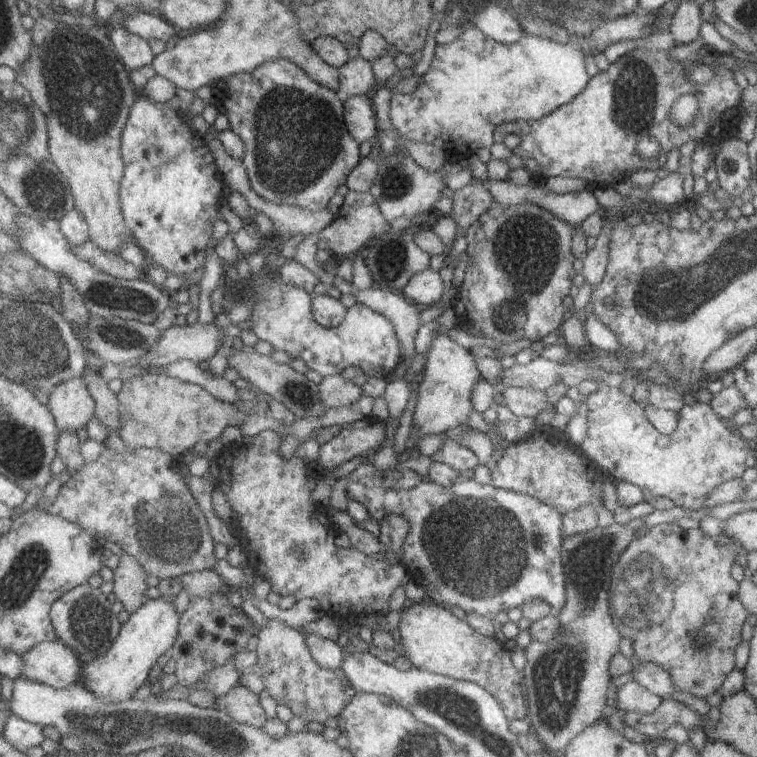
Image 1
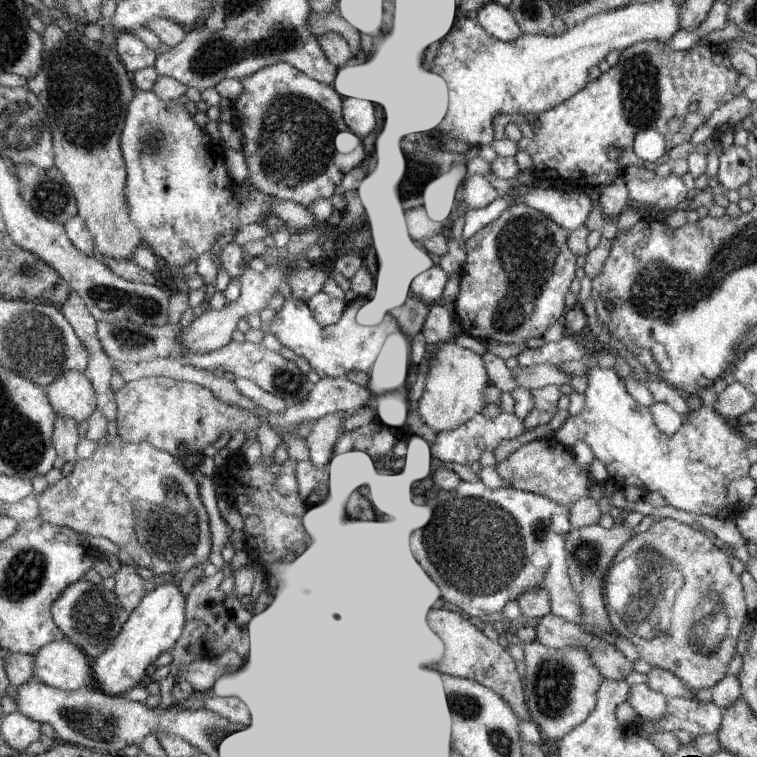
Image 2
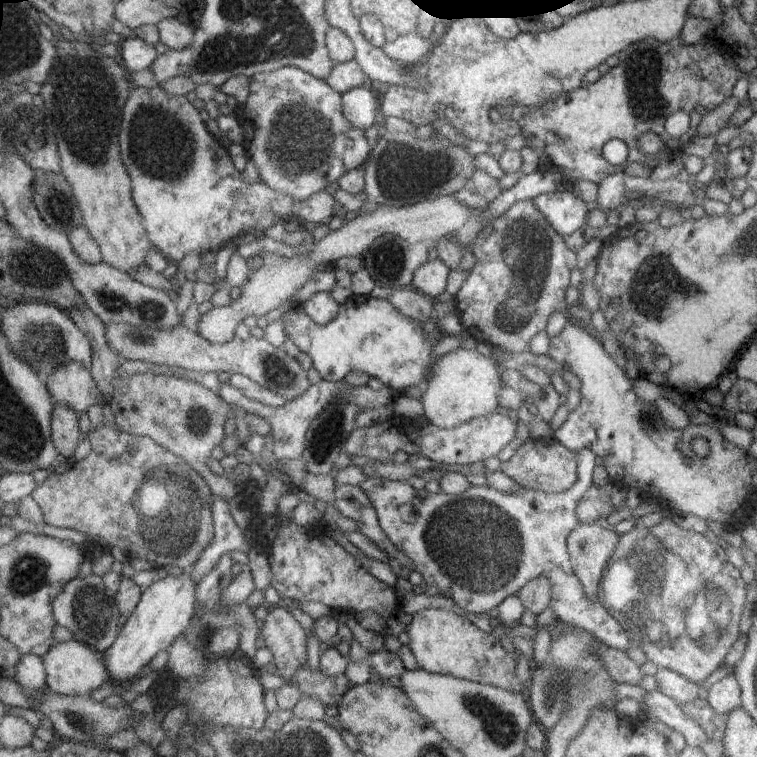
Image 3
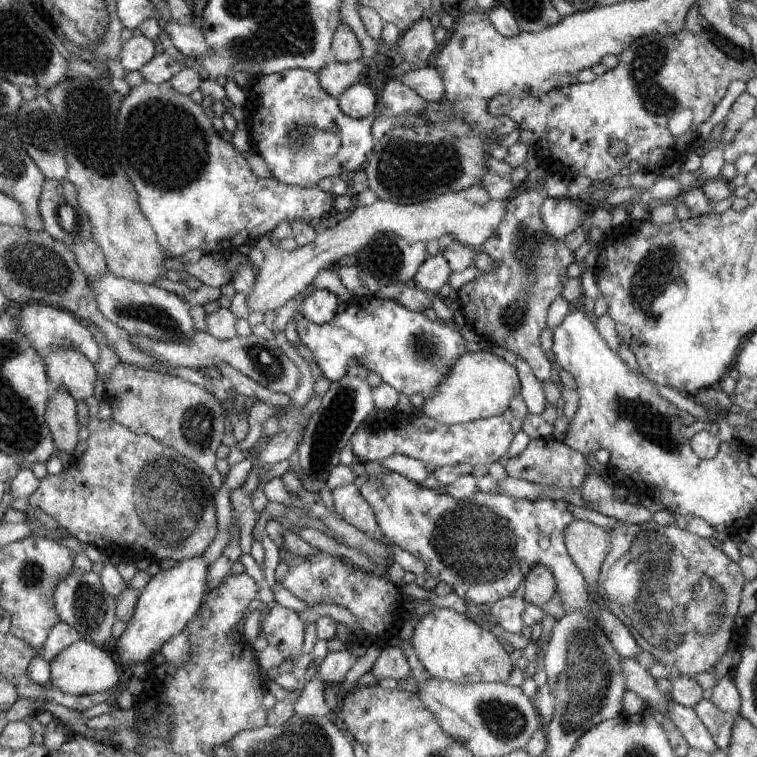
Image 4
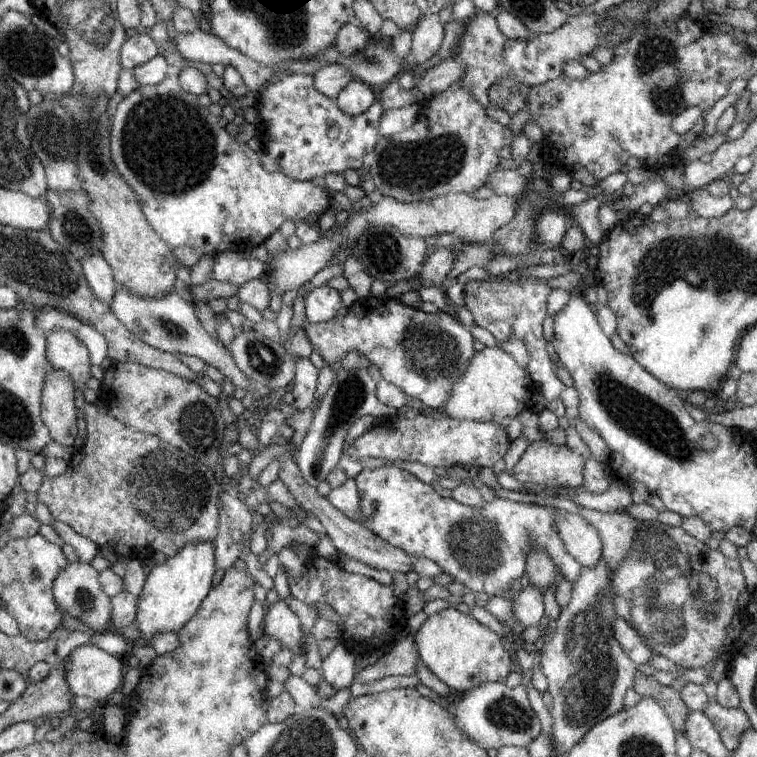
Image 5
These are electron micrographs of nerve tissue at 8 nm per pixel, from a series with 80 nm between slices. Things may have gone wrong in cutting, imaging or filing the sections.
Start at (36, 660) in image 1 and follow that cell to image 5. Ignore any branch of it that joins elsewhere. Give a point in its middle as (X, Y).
(91, 672)

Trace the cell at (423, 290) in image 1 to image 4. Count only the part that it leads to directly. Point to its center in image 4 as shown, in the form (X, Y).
(435, 273)

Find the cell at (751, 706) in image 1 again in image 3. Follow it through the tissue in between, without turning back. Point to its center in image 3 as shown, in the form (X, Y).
(744, 741)

